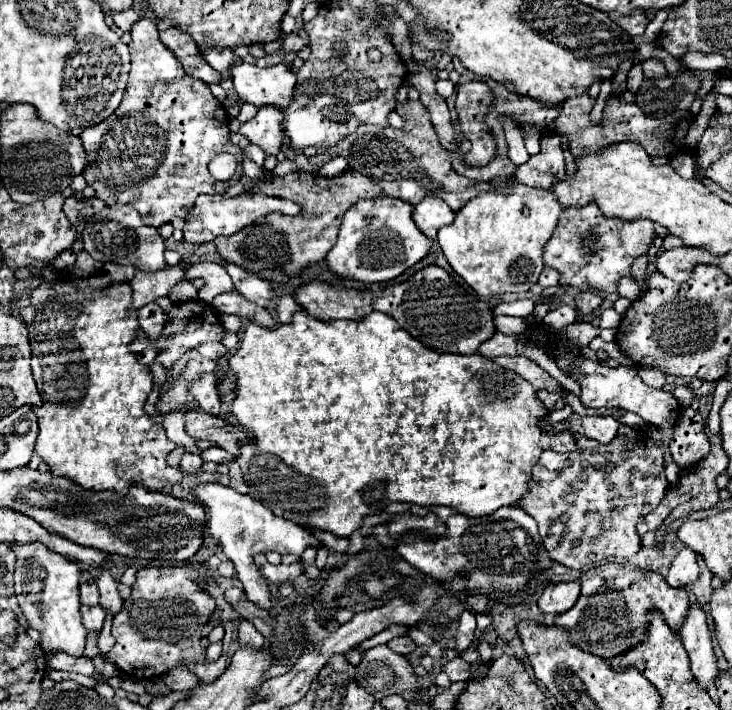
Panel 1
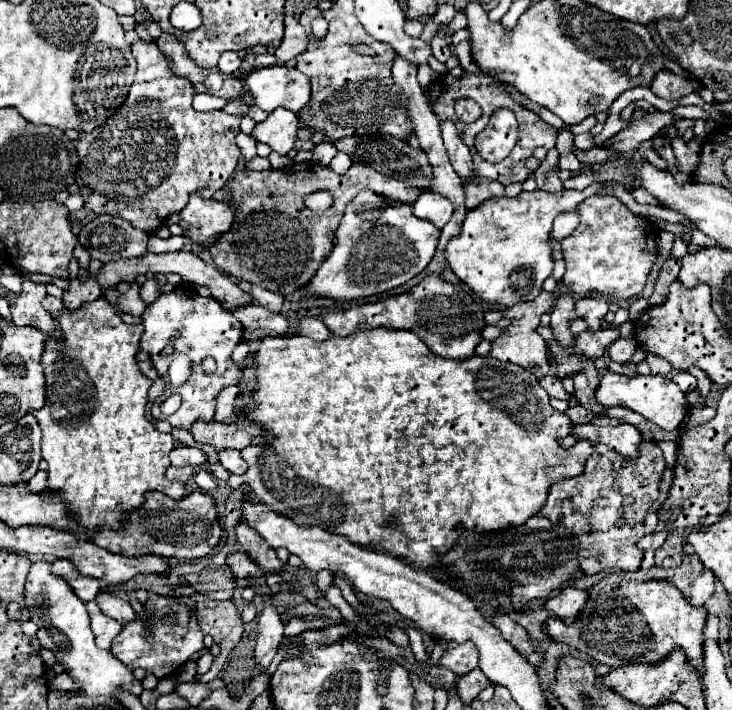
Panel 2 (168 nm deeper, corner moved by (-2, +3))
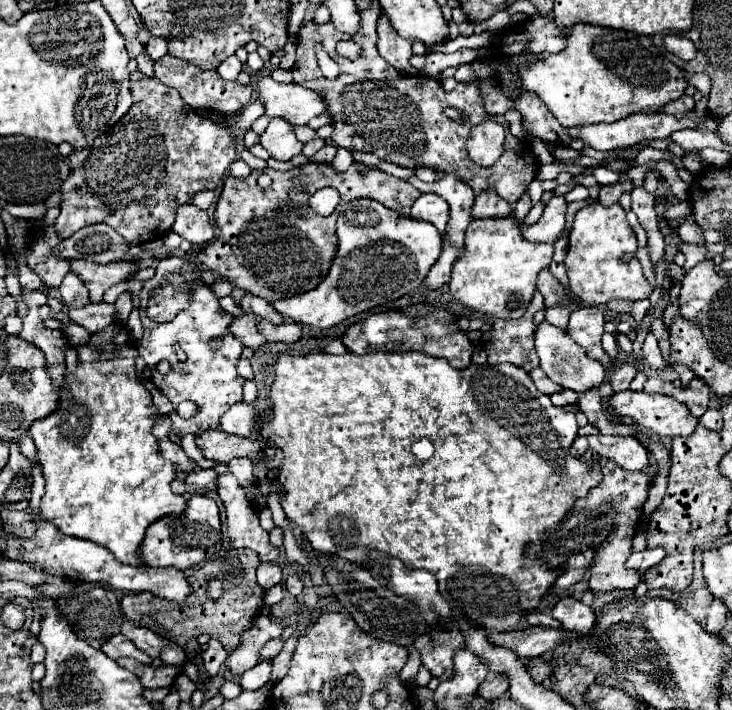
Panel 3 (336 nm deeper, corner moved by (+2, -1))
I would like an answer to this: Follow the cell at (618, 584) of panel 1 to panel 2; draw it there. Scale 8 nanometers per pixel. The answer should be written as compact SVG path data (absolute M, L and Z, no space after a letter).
M611 573L603 581L591 587L589 599L577 617L573 625L565 625L559 617L549 617L545 621L543 631L553 639L567 643L569 647L575 647L595 659L601 665L609 667L621 667L621 665L631 665L633 661L637 663L659 663L663 661L673 649L683 649L687 661L691 663L693 669L703 673L703 629L707 623L707 611L703 607L693 607L683 593L675 587L669 585L667 581L629 581L623 579L621 573Z

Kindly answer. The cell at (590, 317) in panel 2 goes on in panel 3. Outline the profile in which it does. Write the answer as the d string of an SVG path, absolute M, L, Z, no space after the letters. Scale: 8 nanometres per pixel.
M579 307L571 311L571 319L567 325L567 333L573 337L577 345L581 345L589 357L597 357L605 367L611 365L609 355L605 355L601 347L601 335L603 335L603 311L599 307Z

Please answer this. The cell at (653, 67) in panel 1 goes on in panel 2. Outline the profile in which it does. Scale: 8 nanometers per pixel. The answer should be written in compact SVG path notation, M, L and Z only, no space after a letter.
M665 71L665 73L659 73L655 79L653 79L653 85L651 85L651 91L661 97L661 99L667 99L667 101L675 101L675 99L681 99L693 91L699 89L699 81L689 81L685 77L679 77L671 71Z

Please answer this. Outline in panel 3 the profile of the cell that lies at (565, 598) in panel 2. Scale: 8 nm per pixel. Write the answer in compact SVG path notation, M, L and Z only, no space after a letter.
M573 597L559 599L559 603L553 607L553 617L561 623L563 629L581 635L587 635L595 623L593 609Z

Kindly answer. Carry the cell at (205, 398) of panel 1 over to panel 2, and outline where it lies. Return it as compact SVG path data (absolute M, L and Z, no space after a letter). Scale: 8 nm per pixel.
M225 387L217 397L217 411L215 421L219 423L233 423L235 421L235 399L241 395L239 387Z

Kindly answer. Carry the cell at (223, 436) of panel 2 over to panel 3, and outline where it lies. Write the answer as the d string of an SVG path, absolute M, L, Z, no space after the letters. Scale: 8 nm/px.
M220 429L207 430L196 438L196 444L207 459L229 463L233 457L259 458L262 443L257 439L242 438Z

